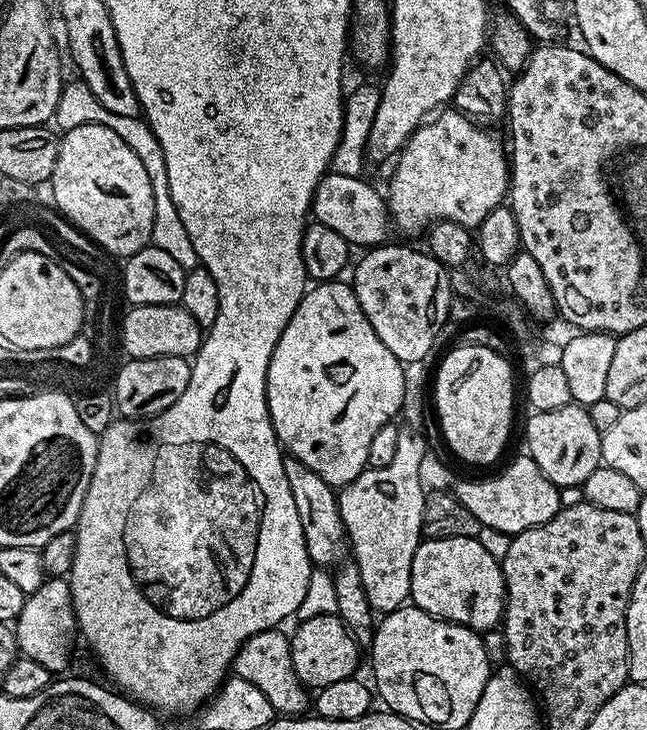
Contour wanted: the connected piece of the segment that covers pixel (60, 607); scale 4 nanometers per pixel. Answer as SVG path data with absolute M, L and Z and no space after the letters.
M49 577L38 590L29 593L15 622L17 649L28 658L41 662L54 674L62 674L70 664L75 640L78 640L76 612L72 592L65 577Z

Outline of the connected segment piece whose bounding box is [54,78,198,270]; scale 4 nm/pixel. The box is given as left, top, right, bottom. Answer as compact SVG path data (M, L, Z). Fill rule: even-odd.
M73 78L65 83L62 90L56 107L54 124L60 130L83 124L101 124L114 130L114 134L118 134L118 138L122 138L122 142L126 142L126 146L130 146L130 150L134 150L134 154L142 158L142 167L146 169L146 174L150 174L150 186L154 190L154 226L152 227L151 247L170 254L170 258L174 258L174 262L178 262L178 266L186 270L197 267L194 242L190 242L190 234L186 234L186 226L182 226L182 218L178 218L178 206L174 206L174 198L170 198L170 182L166 178L166 158L162 154L162 146L158 146L158 138L154 138L147 120L140 116L125 118L118 114L110 114L106 106L102 106L93 98L83 80Z

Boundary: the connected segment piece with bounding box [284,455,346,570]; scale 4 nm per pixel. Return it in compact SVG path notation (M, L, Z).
M284 456L284 473L286 482L290 482L290 494L294 494L294 506L298 509L298 522L302 522L302 534L306 542L308 557L313 565L328 570L337 565L346 552L346 533L340 502L331 484L322 482L310 466L298 462L298 458Z

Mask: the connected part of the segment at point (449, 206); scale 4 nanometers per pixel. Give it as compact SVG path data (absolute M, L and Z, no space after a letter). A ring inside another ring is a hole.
M455 110L441 111L416 129L395 157L396 169L386 189L388 215L395 231L397 228L408 236L416 236L419 232L421 235L437 222L461 224L463 228L472 230L483 222L490 210L505 203L510 192L510 160L506 155L505 141L503 144L487 131L491 132Z

